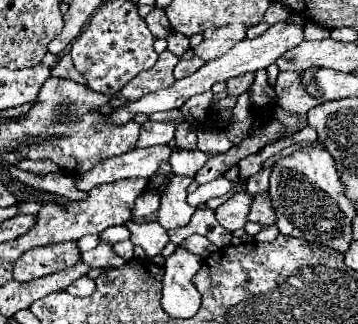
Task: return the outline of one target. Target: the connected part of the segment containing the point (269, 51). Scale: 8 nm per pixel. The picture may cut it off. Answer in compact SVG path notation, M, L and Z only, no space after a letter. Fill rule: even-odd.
M278 22L274 26L270 26L264 34L260 34L258 38L250 40L250 38L244 38L240 40L234 48L230 48L226 54L222 54L220 58L214 58L210 62L206 62L200 70L196 70L192 76L186 76L182 80L176 80L174 86L170 88L162 88L154 94L148 94L146 98L142 100L136 100L136 102L130 102L126 106L120 106L120 108L114 108L112 116L110 116L110 122L112 124L120 124L120 122L128 122L132 120L134 114L142 112L142 114L154 114L154 112L160 112L160 110L172 110L172 108L180 108L190 96L194 94L202 94L206 90L212 88L212 84L216 82L226 82L234 76L242 76L246 72L256 72L260 68L268 68L270 64L274 64L286 50L298 46L298 42L302 42L304 36L302 36L302 26L298 24L288 24L288 22Z

